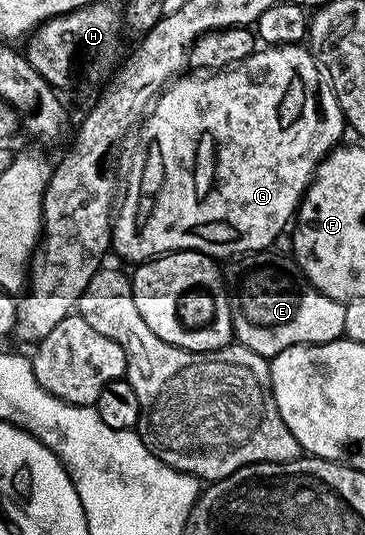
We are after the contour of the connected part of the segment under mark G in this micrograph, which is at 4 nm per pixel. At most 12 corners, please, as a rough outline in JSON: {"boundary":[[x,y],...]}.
{"boundary":[[311,50],[177,78],[111,250],[239,257],[293,222],[344,114]]}

